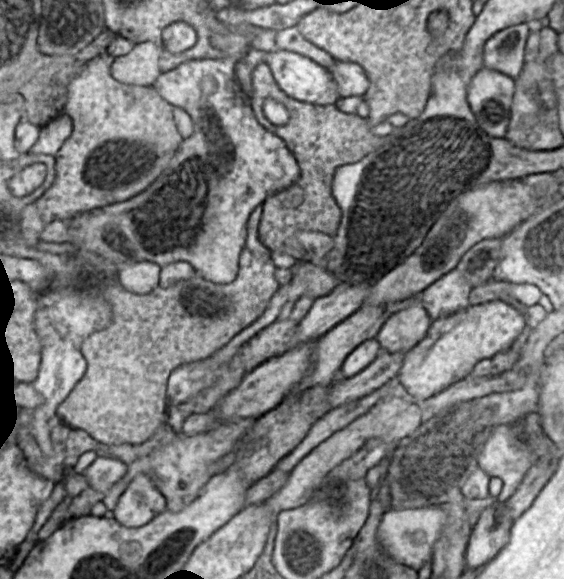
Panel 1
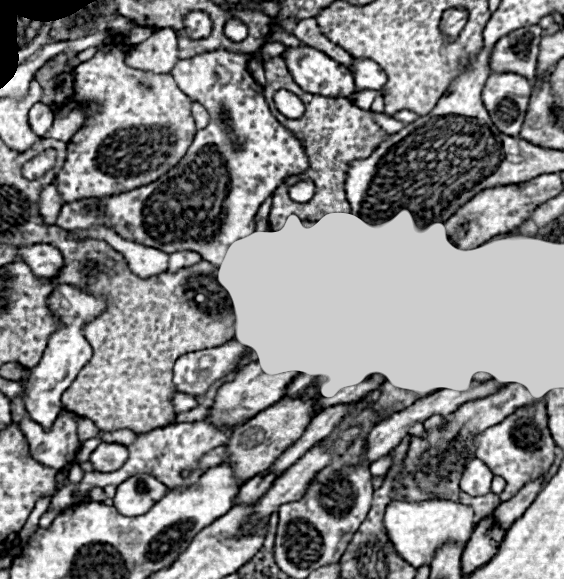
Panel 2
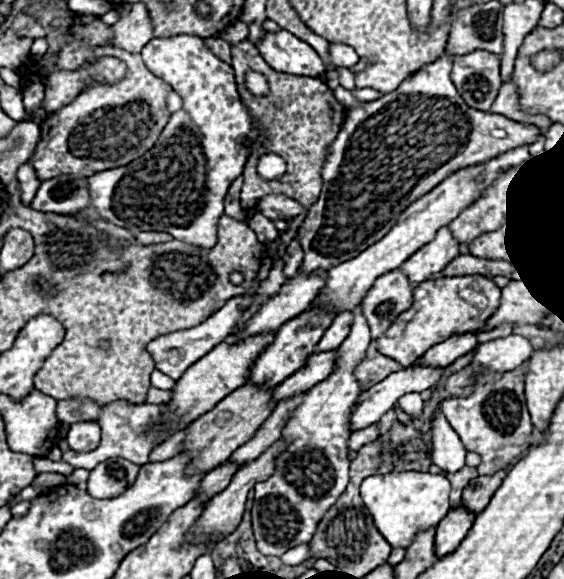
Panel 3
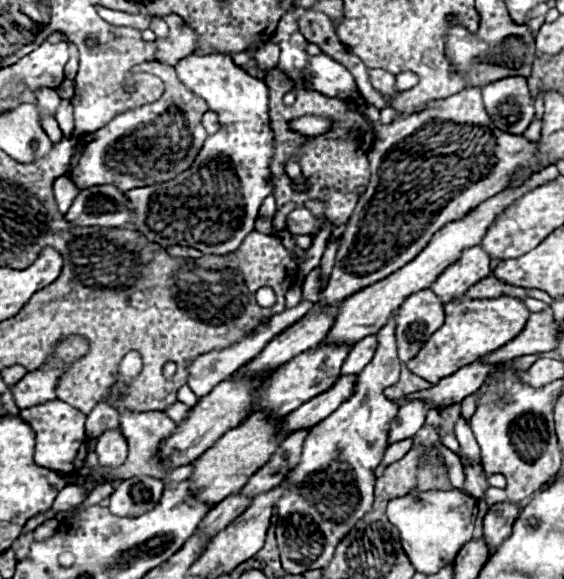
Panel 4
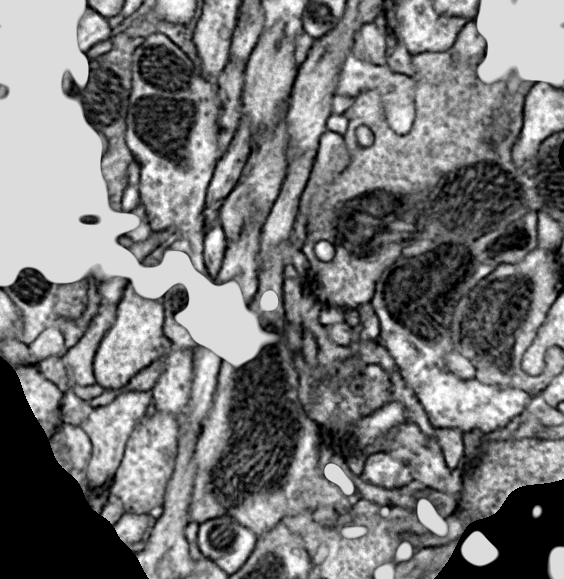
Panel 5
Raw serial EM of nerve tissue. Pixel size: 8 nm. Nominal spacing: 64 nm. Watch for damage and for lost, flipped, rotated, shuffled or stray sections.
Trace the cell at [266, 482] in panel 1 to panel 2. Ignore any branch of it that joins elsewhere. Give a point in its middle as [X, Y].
[250, 492]

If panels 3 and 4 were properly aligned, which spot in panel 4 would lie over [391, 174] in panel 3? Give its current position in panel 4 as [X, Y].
[421, 196]

